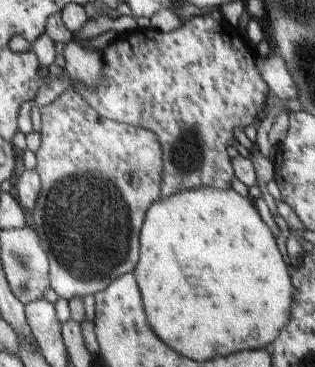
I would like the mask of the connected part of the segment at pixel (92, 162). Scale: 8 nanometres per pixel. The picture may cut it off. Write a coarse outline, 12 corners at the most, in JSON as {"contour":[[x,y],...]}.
{"contour":[[73,85],[39,111],[29,220],[58,297],[139,263],[162,142]]}

